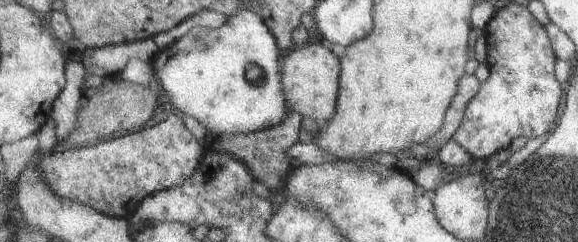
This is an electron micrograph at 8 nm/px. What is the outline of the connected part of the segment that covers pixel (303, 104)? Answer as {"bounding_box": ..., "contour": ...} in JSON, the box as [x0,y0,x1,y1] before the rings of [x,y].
{"bounding_box":[282,43,341,126],"contour":[[[321,43],[299,46],[297,50],[283,53],[282,81],[288,106],[302,115],[314,118],[319,126],[329,122],[336,113],[340,96],[341,61]]]}

